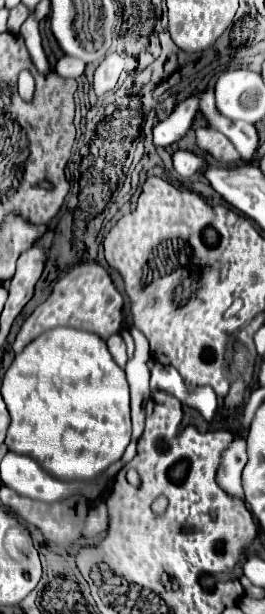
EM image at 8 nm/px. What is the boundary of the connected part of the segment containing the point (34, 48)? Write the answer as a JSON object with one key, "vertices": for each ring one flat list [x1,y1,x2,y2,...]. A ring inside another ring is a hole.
{"vertices":[[26,20,22,24,19,34,24,37,26,47,32,58,32,63,36,65,36,69,38,69,42,75,50,73,52,69,50,69,50,63,48,63,48,59,46,59,46,53,44,53,42,46,39,22,37,20]]}

